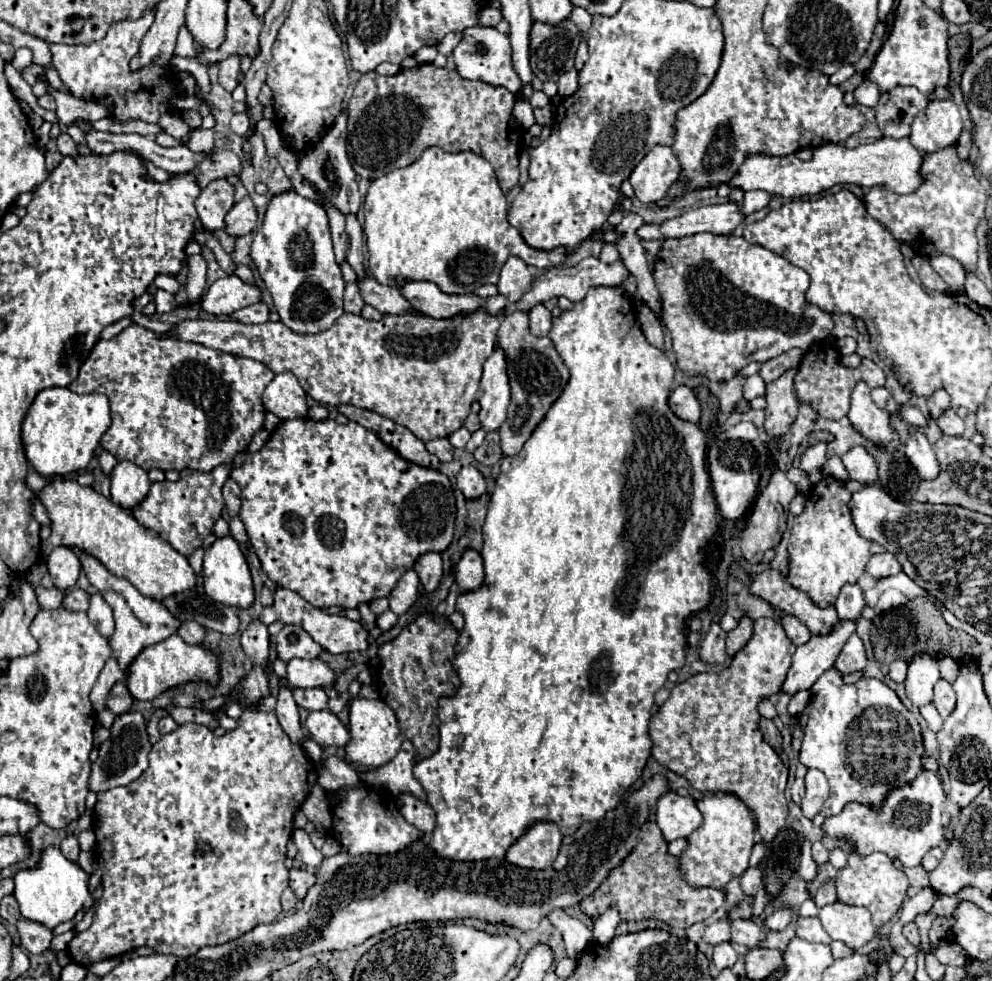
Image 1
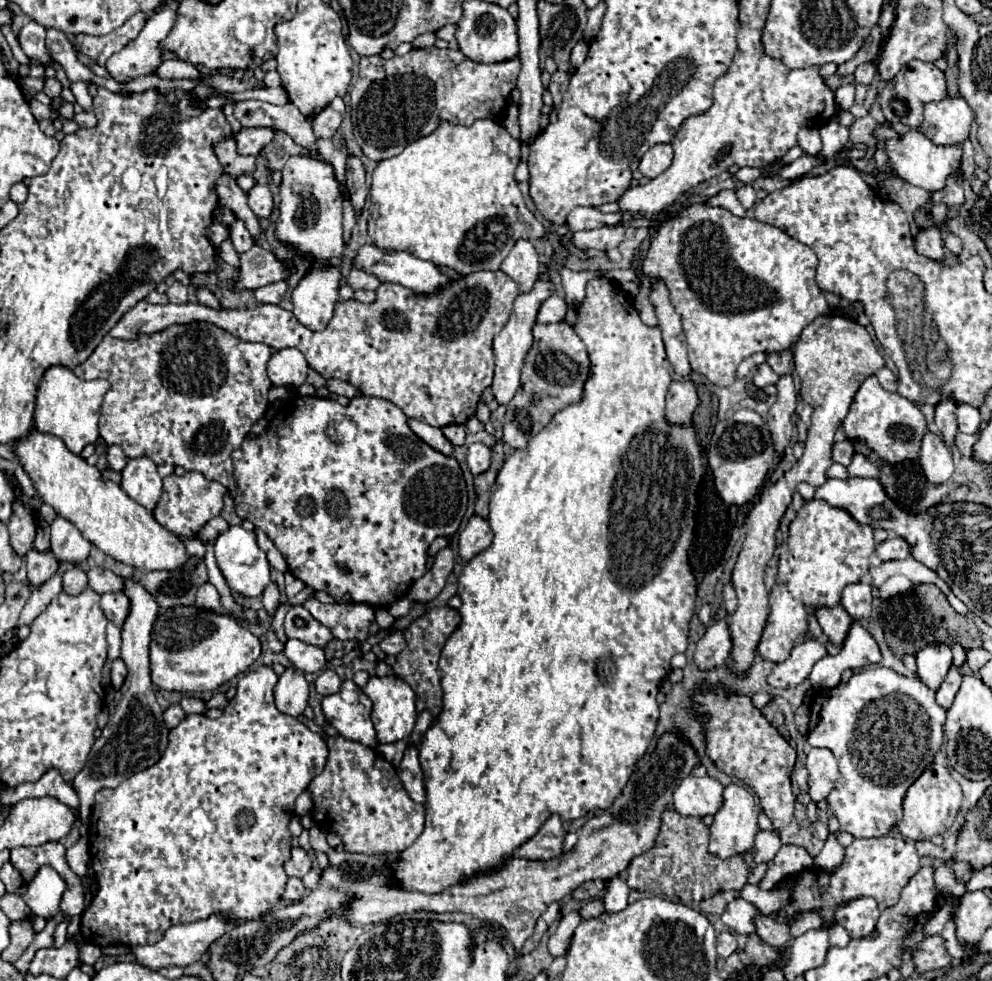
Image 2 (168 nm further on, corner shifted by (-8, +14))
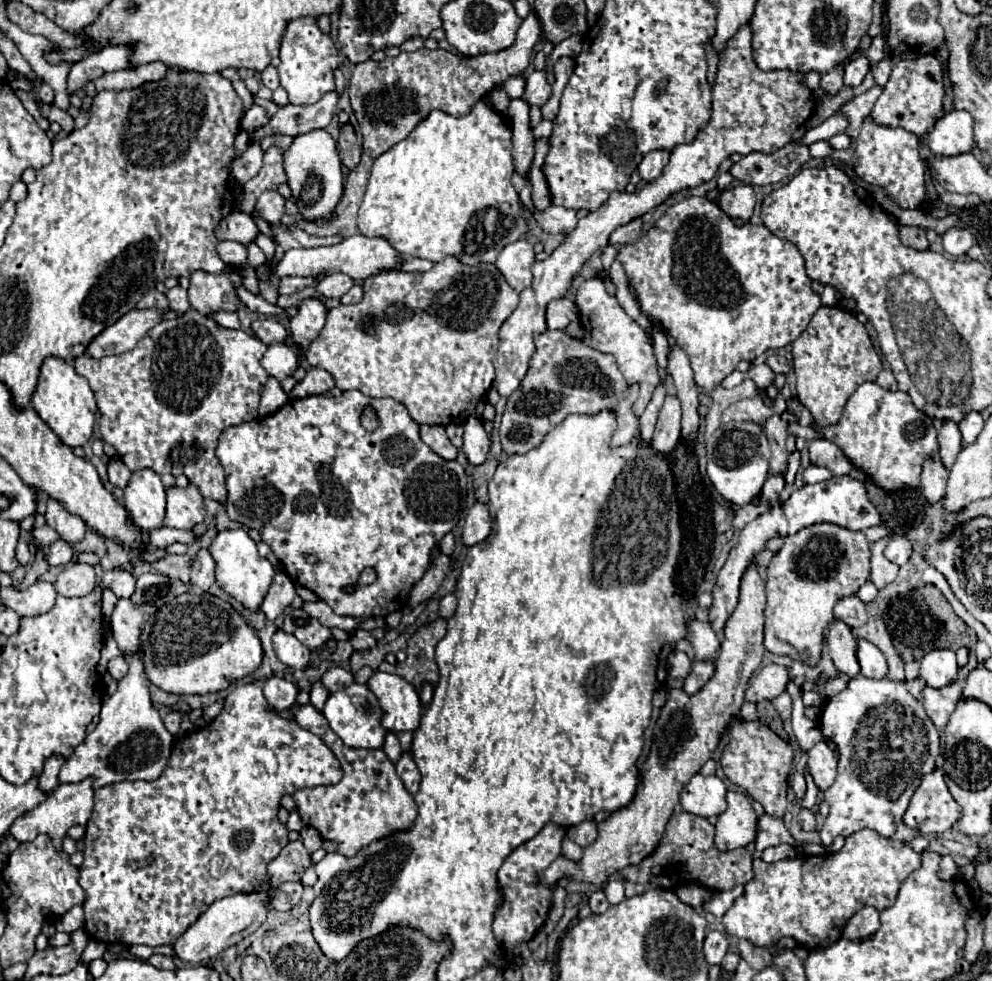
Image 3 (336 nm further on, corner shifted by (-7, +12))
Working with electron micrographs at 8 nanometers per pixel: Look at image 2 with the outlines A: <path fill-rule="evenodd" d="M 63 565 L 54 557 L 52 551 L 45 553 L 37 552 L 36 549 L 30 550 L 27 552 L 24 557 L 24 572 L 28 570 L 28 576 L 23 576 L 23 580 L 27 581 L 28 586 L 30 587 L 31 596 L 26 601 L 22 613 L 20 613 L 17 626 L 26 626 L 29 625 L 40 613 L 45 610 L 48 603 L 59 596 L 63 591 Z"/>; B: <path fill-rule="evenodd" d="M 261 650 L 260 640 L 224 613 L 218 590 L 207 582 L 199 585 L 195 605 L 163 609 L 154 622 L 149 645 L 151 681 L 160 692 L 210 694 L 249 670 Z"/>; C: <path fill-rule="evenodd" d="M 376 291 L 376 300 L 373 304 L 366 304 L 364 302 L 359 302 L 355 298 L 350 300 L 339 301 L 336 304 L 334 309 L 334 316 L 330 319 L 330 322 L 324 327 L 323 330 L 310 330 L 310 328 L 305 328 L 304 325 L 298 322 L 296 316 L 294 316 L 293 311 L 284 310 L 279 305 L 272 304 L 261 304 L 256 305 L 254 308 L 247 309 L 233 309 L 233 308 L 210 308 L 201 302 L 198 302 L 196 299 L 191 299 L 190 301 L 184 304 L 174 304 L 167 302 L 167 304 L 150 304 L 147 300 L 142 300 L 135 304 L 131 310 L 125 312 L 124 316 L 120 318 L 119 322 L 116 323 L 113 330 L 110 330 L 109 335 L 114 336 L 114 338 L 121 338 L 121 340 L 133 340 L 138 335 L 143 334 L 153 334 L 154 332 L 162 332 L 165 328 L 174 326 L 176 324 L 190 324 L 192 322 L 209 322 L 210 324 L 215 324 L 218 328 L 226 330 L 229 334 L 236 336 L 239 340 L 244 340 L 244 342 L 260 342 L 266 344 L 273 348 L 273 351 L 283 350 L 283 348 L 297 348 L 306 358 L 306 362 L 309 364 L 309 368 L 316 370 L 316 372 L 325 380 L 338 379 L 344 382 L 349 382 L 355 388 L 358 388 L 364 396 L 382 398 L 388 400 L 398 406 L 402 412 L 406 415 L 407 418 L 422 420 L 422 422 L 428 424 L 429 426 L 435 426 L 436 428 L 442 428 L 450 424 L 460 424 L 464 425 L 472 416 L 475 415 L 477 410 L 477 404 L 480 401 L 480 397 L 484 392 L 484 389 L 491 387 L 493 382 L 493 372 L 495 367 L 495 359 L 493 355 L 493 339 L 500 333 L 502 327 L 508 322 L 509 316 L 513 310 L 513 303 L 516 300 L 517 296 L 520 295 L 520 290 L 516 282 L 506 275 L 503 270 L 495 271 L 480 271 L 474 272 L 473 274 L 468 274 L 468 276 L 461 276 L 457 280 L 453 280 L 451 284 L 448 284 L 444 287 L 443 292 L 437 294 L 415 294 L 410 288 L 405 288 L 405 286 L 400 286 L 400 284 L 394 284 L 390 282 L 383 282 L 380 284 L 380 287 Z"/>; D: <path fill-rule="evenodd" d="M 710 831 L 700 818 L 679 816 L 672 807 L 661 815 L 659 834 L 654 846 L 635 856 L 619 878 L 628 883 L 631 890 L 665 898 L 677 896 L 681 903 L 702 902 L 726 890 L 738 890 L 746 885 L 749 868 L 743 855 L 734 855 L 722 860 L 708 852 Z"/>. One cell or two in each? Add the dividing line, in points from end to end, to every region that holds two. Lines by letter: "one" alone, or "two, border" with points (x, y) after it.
A: two, border (61, 570), (57, 570), (32, 592)
B: two, border (195, 604), (200, 609), (217, 612), (223, 611)
C: one
D: one

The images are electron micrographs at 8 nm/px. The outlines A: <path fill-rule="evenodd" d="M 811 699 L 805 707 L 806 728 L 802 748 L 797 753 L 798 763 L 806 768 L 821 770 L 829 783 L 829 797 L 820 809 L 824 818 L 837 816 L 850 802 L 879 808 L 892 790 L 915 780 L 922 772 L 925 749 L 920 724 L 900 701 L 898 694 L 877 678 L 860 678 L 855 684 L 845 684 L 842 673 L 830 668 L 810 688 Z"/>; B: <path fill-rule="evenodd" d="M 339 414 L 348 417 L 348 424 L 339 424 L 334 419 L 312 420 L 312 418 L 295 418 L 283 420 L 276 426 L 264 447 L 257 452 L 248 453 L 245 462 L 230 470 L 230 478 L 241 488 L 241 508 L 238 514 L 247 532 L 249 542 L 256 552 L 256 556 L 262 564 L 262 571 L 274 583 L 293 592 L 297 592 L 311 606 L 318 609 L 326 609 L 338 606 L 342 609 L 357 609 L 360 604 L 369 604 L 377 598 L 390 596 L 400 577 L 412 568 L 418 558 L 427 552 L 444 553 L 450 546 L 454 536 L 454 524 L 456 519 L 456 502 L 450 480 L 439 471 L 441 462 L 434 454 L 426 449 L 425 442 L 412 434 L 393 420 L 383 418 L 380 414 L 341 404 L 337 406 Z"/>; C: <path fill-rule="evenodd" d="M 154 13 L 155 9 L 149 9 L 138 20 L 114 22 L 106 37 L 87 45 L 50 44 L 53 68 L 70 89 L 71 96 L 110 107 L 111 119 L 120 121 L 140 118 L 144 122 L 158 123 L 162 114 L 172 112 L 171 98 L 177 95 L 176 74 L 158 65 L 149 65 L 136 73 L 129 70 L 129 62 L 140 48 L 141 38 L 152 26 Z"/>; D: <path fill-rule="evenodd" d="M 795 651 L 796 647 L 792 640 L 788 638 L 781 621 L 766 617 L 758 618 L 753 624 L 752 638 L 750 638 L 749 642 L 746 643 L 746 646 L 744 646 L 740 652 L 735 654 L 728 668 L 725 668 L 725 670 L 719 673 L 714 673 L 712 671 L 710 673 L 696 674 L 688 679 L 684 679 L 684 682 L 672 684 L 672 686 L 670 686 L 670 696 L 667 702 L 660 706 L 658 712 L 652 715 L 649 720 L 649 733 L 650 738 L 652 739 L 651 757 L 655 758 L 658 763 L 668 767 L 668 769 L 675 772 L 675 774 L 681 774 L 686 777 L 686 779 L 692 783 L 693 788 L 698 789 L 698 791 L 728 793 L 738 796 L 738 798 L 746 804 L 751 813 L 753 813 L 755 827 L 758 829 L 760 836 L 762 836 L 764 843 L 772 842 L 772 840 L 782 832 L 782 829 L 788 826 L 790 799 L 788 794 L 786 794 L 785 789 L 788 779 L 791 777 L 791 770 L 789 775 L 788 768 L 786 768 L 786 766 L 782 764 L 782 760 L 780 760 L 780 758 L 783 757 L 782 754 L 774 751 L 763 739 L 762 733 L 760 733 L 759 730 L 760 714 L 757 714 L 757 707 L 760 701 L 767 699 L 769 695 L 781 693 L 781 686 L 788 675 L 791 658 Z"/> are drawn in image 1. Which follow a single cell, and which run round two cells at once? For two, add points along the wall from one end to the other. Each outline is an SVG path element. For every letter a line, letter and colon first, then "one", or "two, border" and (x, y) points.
A: one
B: two, border (350, 421), (353, 420), (373, 430), (383, 441), (406, 459), (426, 467), (438, 469)
C: one
D: one

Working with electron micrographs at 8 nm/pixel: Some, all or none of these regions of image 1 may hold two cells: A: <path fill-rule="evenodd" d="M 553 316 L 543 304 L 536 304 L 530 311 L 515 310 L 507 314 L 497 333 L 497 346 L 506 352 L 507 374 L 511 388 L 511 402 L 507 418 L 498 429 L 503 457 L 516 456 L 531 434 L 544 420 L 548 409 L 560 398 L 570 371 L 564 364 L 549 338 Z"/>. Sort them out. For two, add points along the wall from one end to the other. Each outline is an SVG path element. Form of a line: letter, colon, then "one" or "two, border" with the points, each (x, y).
A: two, border (529, 311), (529, 331), (533, 335), (548, 337)

